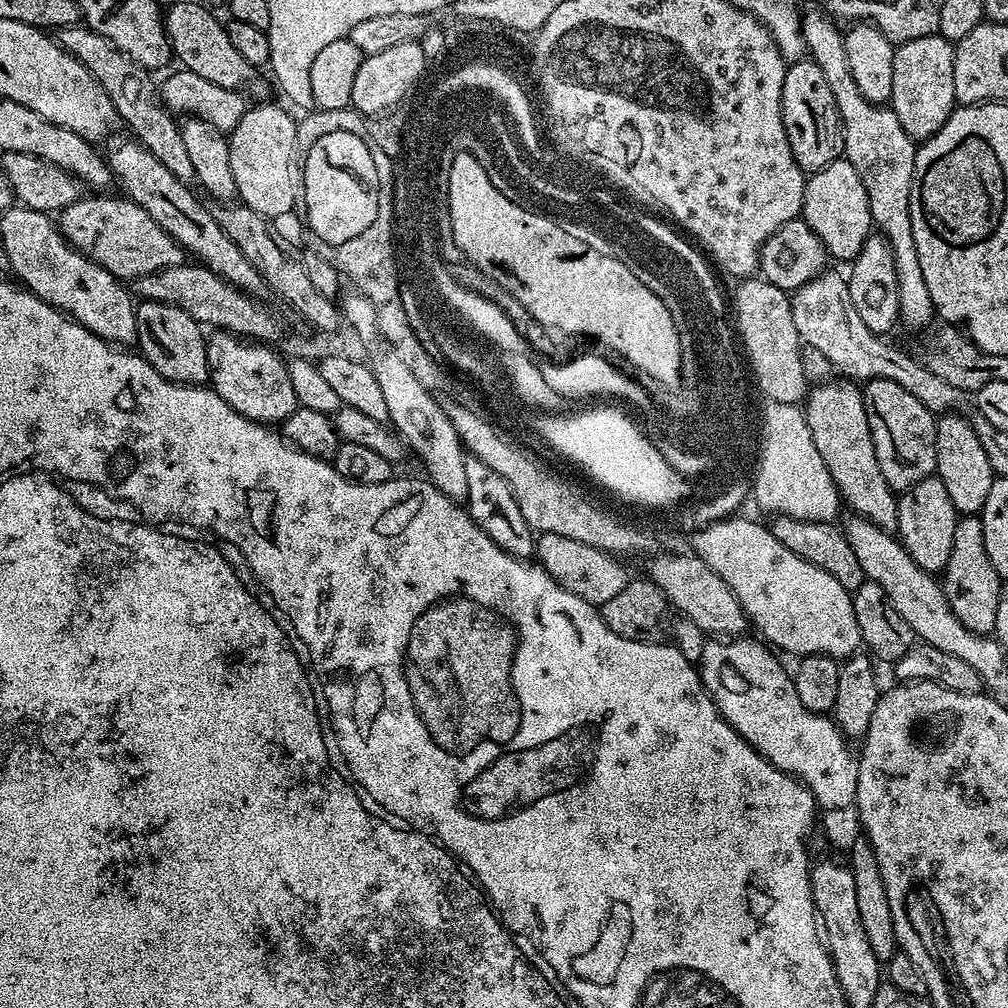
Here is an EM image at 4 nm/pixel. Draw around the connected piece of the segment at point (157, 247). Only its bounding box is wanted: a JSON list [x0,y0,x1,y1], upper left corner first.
[58,194,186,282]

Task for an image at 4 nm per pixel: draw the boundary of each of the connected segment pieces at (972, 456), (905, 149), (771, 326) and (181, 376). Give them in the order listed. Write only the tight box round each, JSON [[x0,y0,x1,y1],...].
[[935,414,994,514],[800,6,936,328],[736,278,810,405],[136,300,209,386]]

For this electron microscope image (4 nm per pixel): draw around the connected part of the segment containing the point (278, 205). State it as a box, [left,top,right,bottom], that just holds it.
[228,104,302,218]

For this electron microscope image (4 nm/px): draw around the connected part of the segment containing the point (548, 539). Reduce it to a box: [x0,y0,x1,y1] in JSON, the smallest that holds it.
[534,533,630,606]

